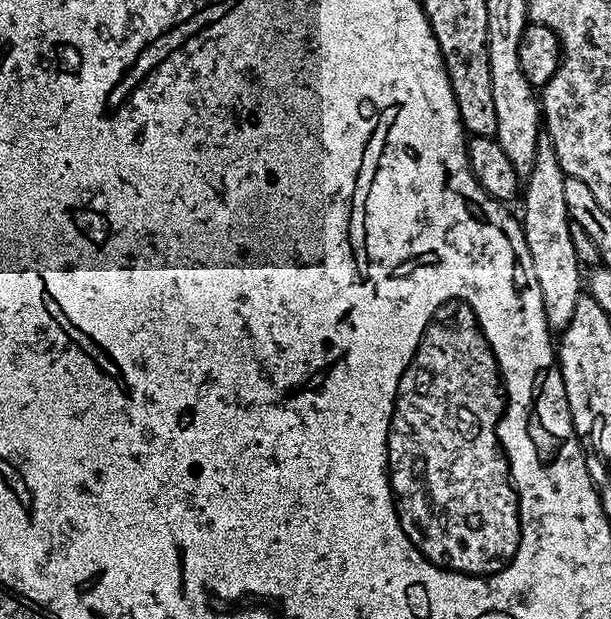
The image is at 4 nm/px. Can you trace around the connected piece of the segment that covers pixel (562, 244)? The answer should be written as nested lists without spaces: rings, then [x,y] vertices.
[[[541,135],[538,139],[538,147],[536,148],[536,154],[534,155],[534,163],[532,164],[532,172],[527,174],[526,181],[528,181],[528,187],[523,188],[522,197],[524,193],[524,217],[522,216],[522,224],[524,226],[524,238],[526,239],[526,247],[530,247],[530,263],[534,267],[534,279],[538,279],[538,287],[542,291],[542,303],[544,304],[544,310],[546,311],[546,319],[548,320],[548,328],[553,331],[562,331],[570,323],[570,319],[574,319],[574,307],[578,299],[582,295],[582,266],[578,259],[578,255],[575,254],[574,242],[570,239],[570,218],[568,216],[568,208],[566,207],[566,187],[564,186],[564,172],[562,167],[558,163],[558,155],[554,153],[554,143],[550,143],[550,139],[547,135]]]

